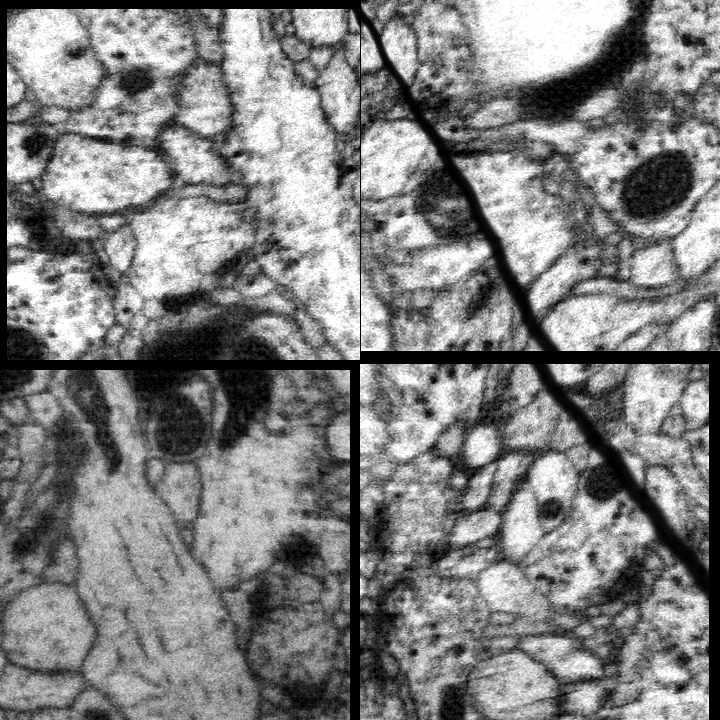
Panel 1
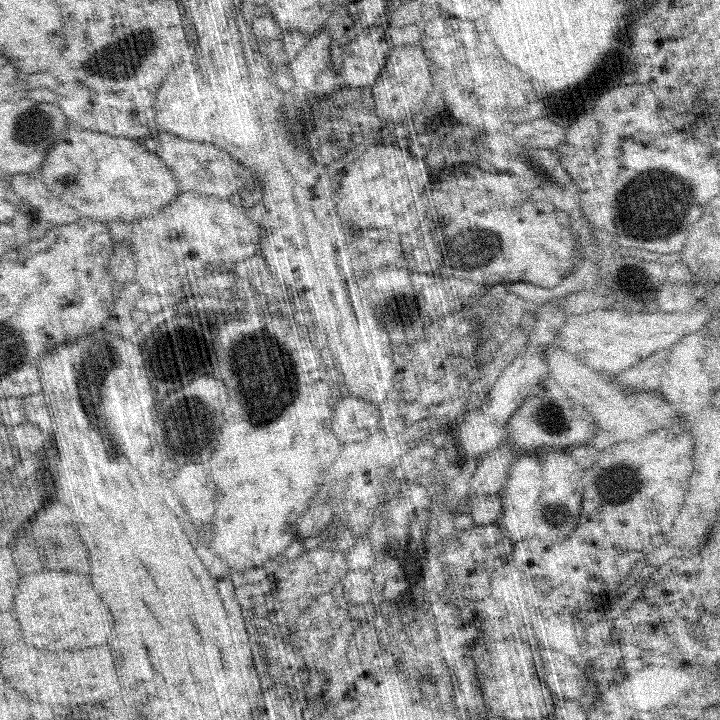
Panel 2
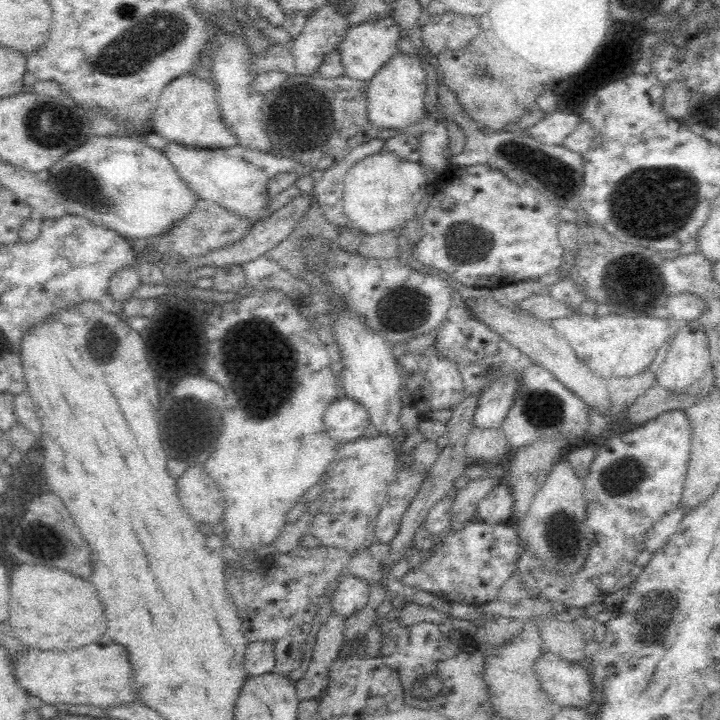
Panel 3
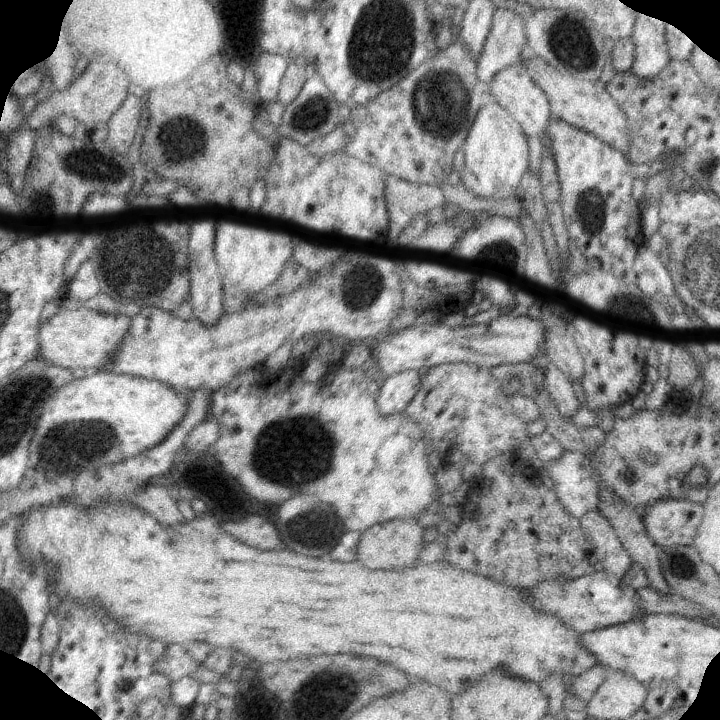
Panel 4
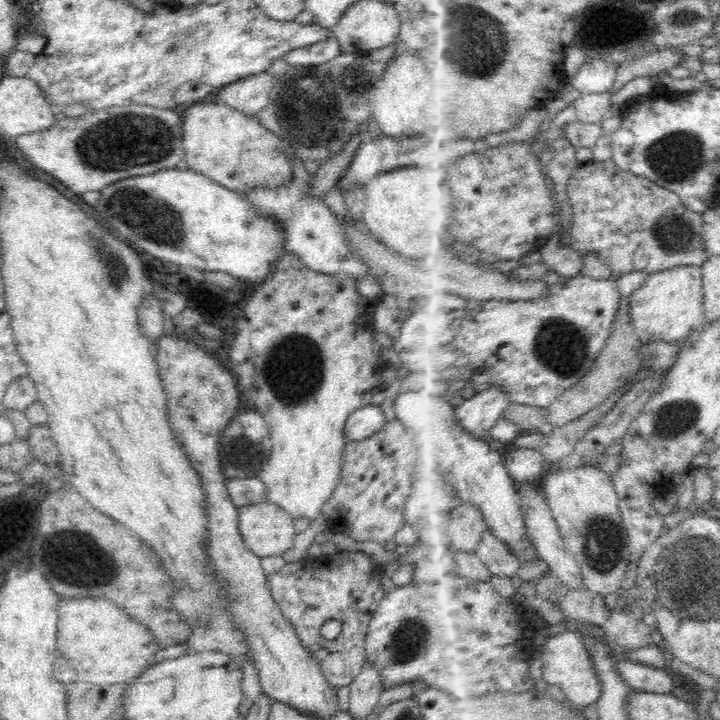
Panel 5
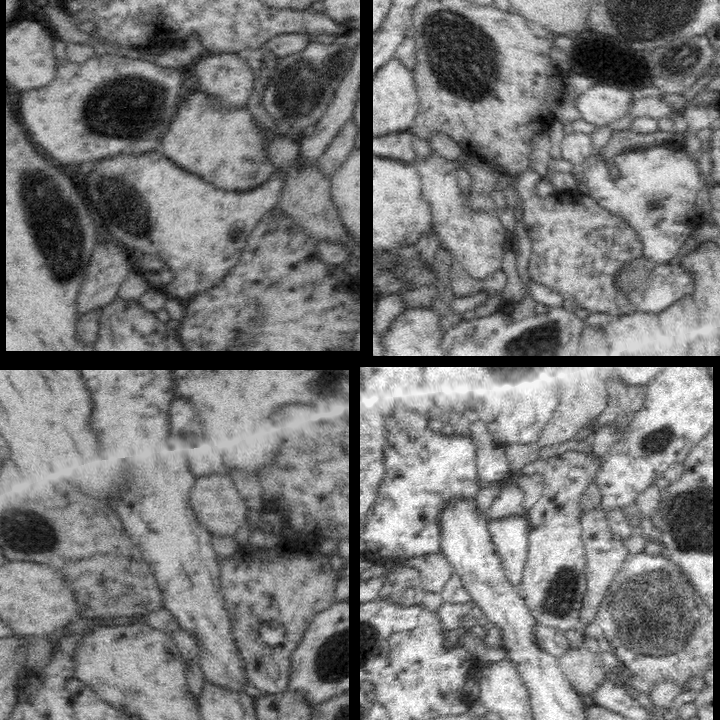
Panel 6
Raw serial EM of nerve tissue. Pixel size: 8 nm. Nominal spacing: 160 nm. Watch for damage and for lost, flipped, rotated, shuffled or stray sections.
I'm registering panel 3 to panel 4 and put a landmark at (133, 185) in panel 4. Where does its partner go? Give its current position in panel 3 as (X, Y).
(414, 53)

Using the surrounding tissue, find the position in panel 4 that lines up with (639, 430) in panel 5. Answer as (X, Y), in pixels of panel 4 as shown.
(578, 227)

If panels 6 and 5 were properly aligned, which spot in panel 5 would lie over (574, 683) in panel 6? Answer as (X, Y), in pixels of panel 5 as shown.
(628, 650)

